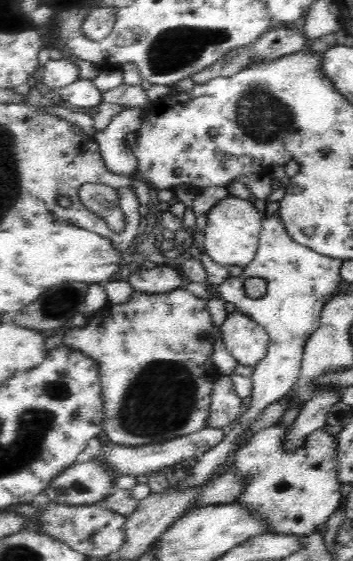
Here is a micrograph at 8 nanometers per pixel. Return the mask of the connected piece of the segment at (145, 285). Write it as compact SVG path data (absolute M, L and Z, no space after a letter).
M157 265L157 268L141 268L128 278L134 292L154 294L176 289L186 289L189 281L178 268Z

